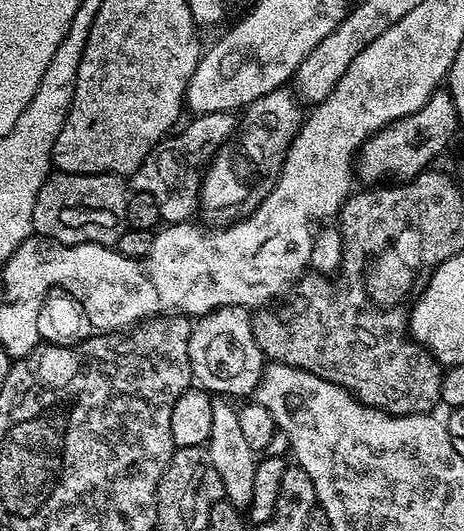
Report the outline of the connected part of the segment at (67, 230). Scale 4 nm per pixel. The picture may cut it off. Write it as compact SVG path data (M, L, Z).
M56 171L44 180L38 199L34 199L32 228L39 236L63 245L94 243L114 247L129 228L129 196L125 182L113 174Z

